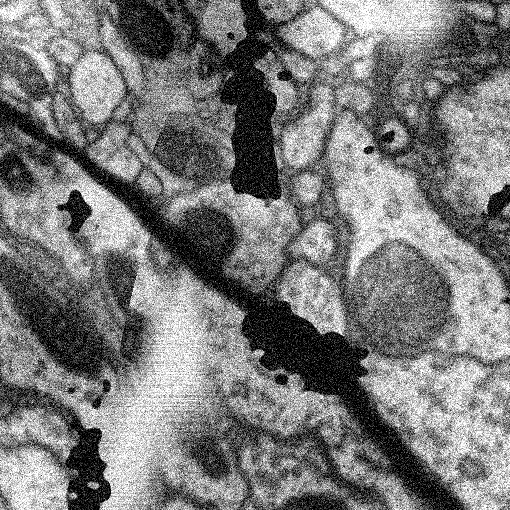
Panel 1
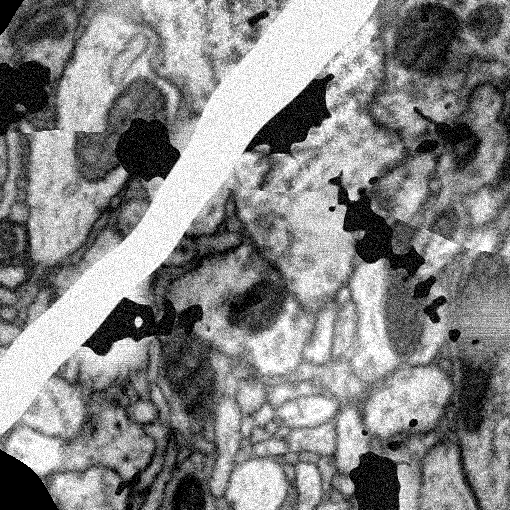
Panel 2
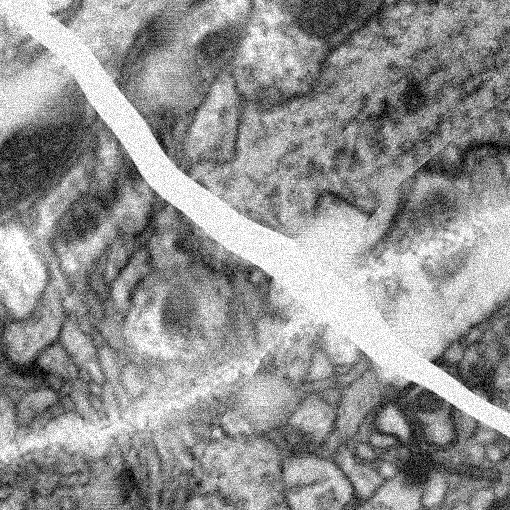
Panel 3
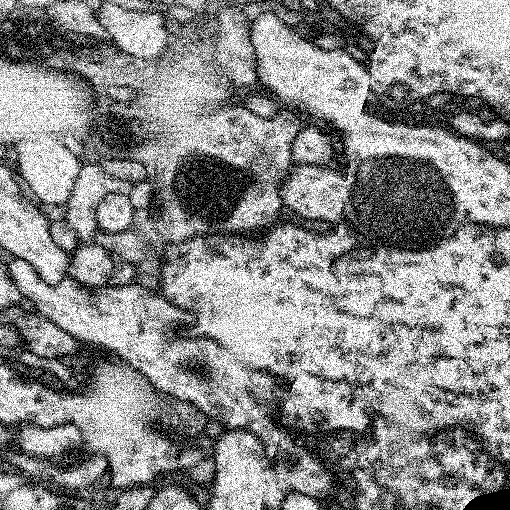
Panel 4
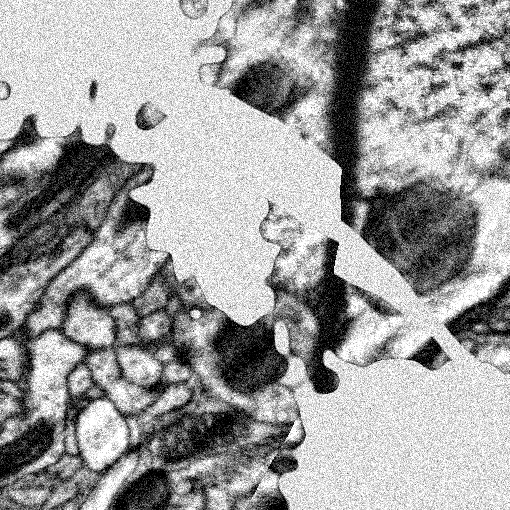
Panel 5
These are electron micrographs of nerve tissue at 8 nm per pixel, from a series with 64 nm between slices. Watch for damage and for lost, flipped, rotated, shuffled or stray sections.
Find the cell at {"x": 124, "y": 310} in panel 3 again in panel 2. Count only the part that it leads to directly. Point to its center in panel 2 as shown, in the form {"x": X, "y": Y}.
{"x": 317, "y": 350}

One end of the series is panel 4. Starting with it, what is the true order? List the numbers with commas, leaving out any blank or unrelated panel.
4, 5, 1, 2, 3

